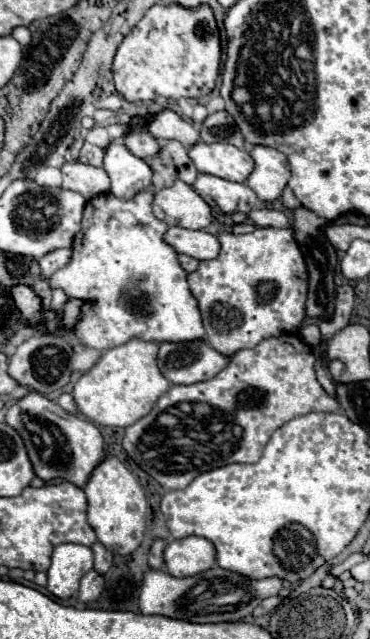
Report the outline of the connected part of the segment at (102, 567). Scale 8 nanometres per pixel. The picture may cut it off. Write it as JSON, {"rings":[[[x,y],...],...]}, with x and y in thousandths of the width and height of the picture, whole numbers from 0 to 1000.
{"rings":[[[270,848],[249,851],[249,861],[254,861],[254,892],[265,898],[286,898],[303,886],[303,864],[292,864]]]}

